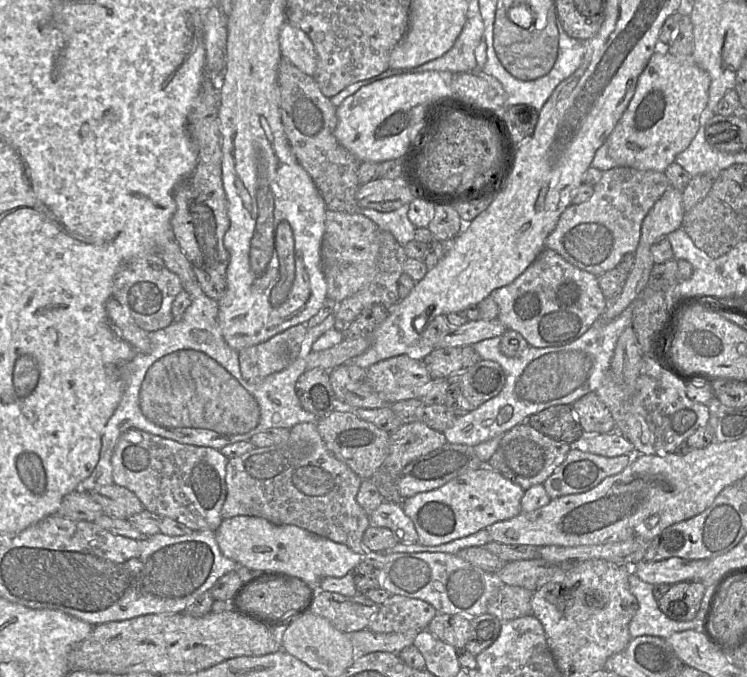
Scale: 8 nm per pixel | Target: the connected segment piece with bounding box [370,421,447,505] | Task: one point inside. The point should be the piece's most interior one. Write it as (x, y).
(413, 440)

